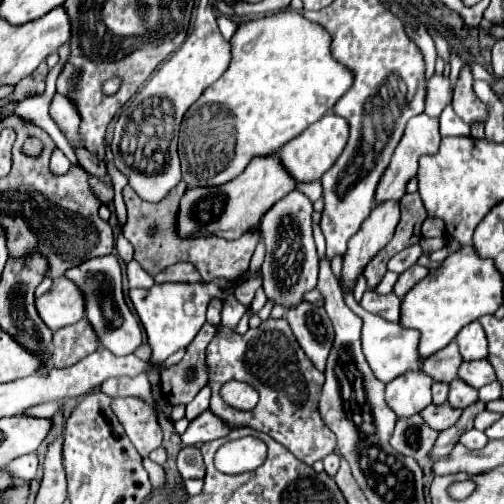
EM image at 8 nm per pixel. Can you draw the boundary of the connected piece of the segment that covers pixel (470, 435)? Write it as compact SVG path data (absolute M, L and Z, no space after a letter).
M468 430L468 432L464 432L464 436L460 438L460 442L466 448L470 448L470 450L480 450L480 448L486 446L488 436L484 432L478 432L478 430Z

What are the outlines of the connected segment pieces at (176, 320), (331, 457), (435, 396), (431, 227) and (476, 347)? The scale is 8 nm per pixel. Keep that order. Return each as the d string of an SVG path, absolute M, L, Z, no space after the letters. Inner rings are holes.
M242 272L236 280L224 280L224 278L216 278L210 282L194 282L194 284L184 284L184 282L166 282L166 284L154 284L150 290L130 290L130 300L140 316L140 322L146 330L148 336L148 344L152 346L152 364L160 364L164 362L170 354L186 348L194 336L198 334L198 330L202 328L202 324L206 322L206 308L208 304L218 298L218 300L226 300L234 288L244 282L246 274Z
M336 452L328 454L328 456L322 460L322 462L324 462L324 472L328 472L330 476L334 476L336 470L338 470L338 466L340 466L340 460L342 460L342 456L336 454Z
M442 382L432 384L432 402L434 404L444 404L446 398L448 398L448 384L442 384Z
M426 218L422 224L422 236L444 236L444 222L438 218Z
M478 322L468 324L468 328L462 328L460 336L456 336L456 342L464 360L480 360L488 356L486 334Z

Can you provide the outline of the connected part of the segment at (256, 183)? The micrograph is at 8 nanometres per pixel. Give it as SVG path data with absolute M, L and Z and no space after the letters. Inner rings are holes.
M256 156L244 168L244 172L222 186L206 186L206 188L188 188L178 214L178 232L180 236L220 236L220 238L238 238L250 228L260 226L260 218L264 212L284 198L288 192L296 188L296 180L288 176L284 164L280 164L278 156Z

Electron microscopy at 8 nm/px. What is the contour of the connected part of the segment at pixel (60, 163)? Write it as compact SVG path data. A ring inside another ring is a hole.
M56 150L56 152L52 154L52 160L50 160L50 170L52 170L52 174L62 176L62 174L66 174L66 172L68 172L68 168L70 168L68 158L66 158L60 150Z

